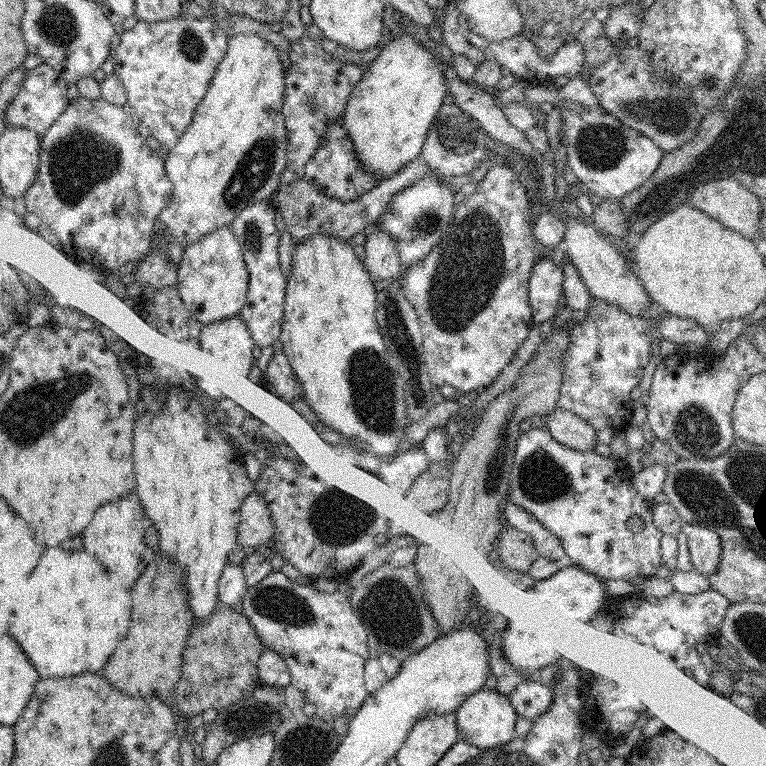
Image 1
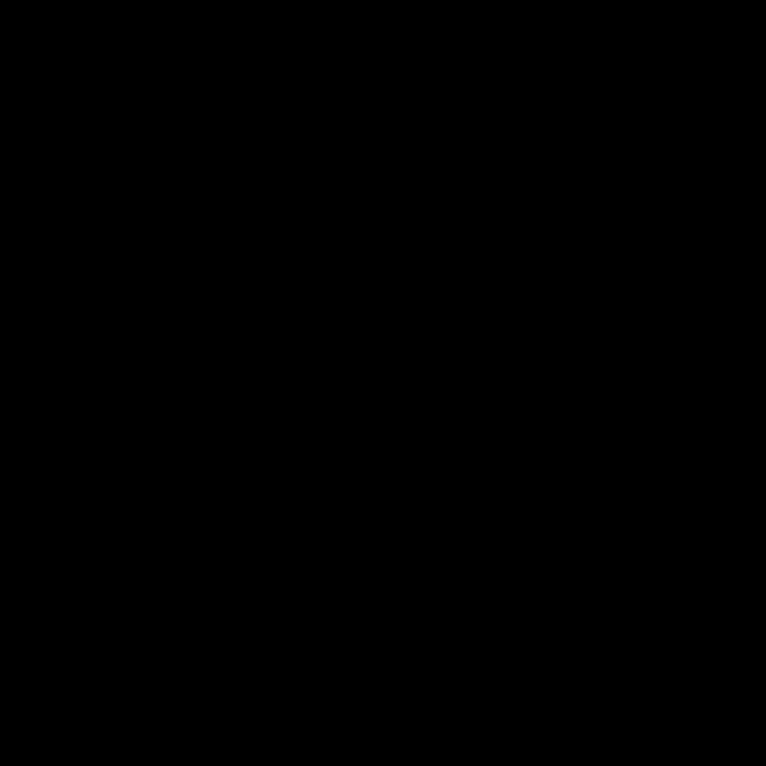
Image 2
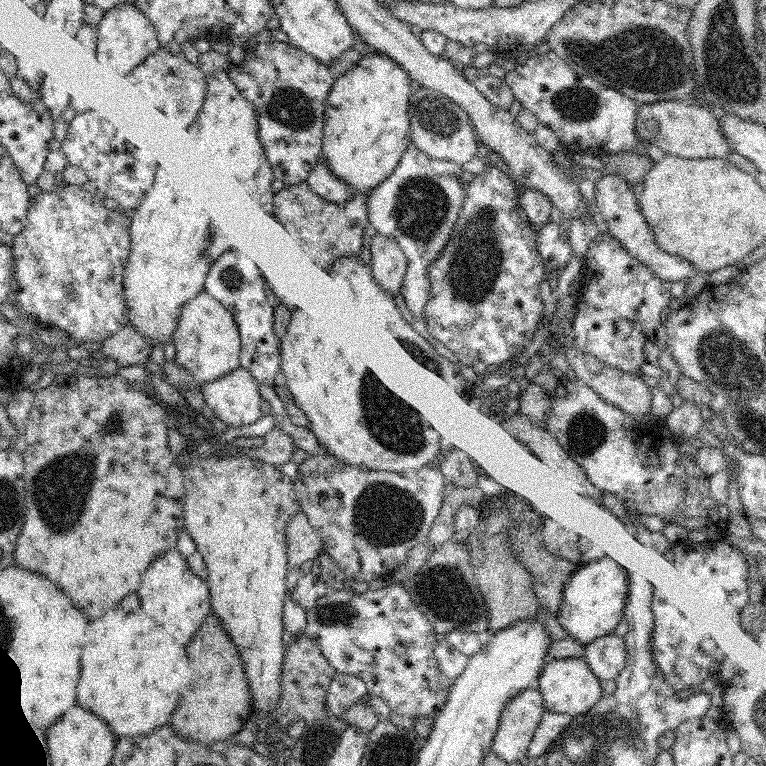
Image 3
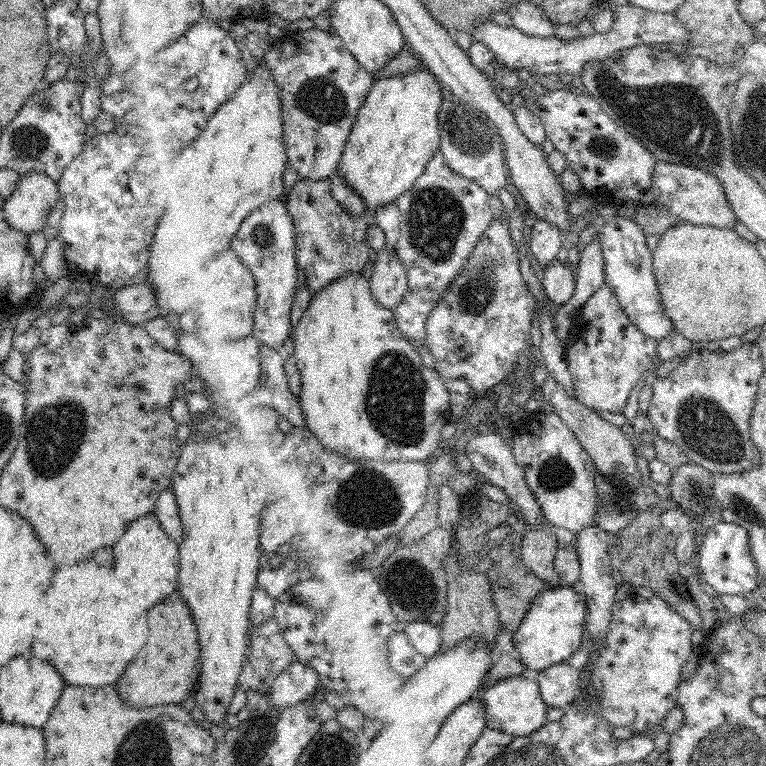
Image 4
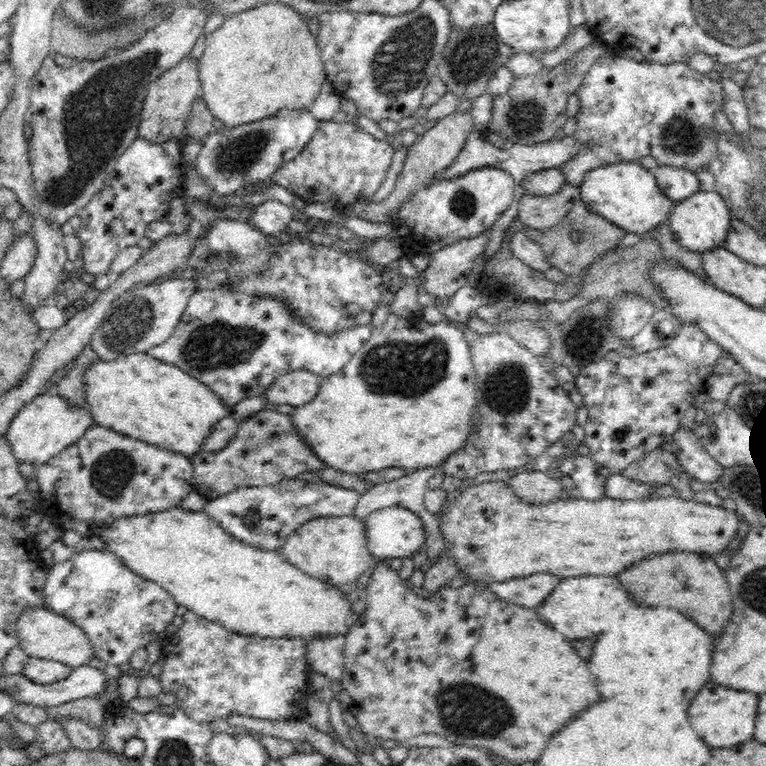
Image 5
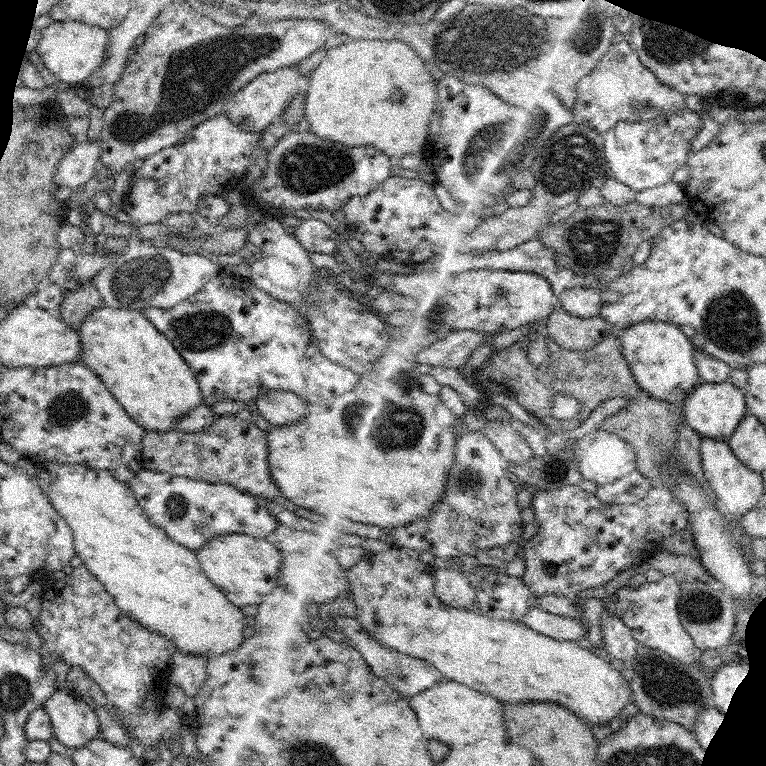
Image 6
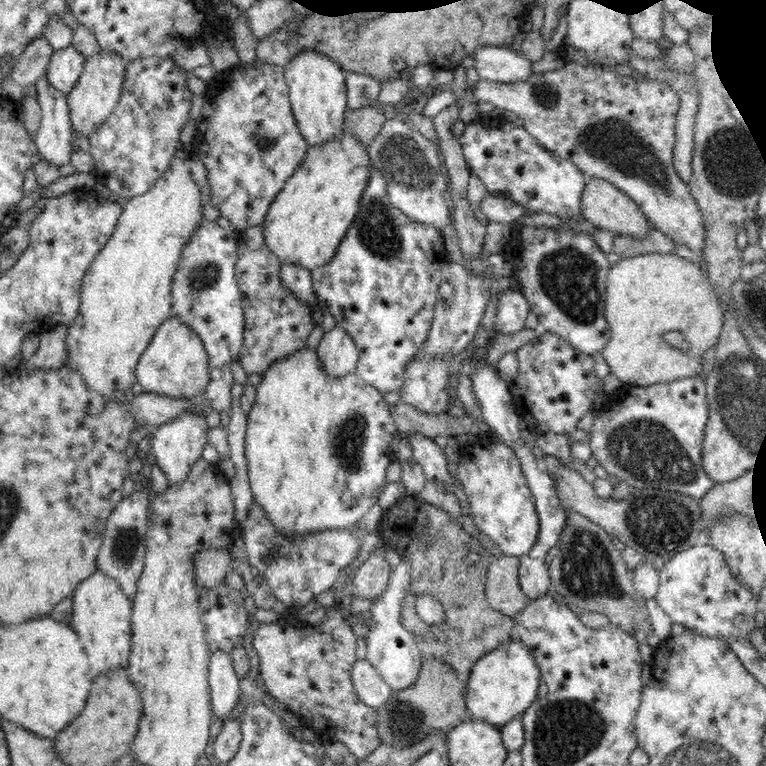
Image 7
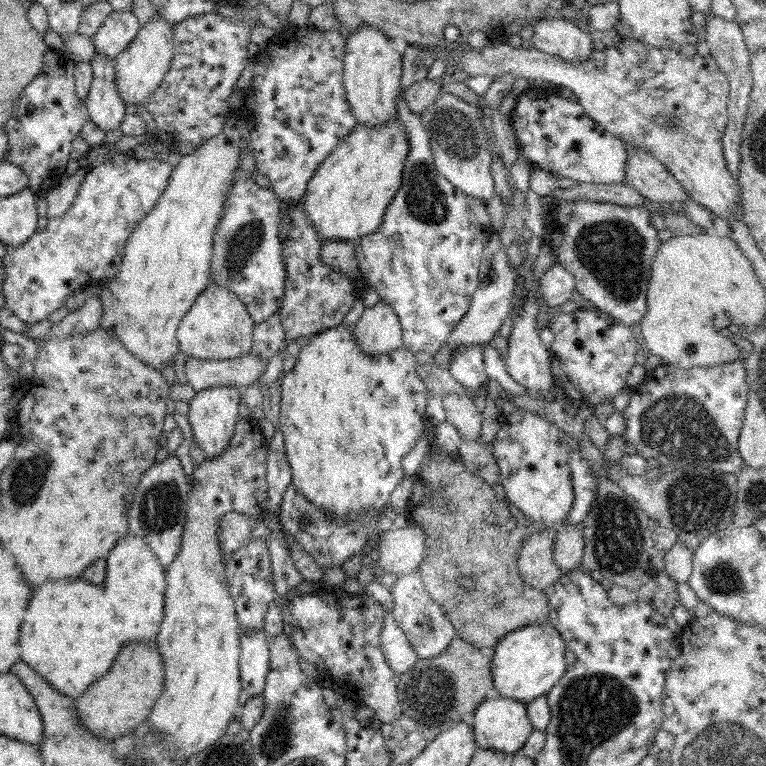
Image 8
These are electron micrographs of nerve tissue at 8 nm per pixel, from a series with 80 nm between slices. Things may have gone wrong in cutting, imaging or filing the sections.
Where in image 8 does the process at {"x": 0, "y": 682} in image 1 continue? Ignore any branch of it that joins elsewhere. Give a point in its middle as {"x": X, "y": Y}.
{"x": 2, "y": 703}

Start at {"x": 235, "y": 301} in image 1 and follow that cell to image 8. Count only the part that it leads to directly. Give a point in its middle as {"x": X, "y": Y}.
{"x": 218, "y": 326}

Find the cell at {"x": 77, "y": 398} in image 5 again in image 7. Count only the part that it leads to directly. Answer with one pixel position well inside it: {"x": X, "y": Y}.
{"x": 365, "y": 125}

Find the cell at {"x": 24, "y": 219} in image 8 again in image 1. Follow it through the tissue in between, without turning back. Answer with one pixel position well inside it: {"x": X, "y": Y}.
{"x": 19, "y": 156}

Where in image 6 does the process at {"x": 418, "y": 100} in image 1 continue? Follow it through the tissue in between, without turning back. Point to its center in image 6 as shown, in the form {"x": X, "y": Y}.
{"x": 141, "y": 366}

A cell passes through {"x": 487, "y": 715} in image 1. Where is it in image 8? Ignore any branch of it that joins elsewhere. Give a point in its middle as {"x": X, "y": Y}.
{"x": 501, "y": 724}

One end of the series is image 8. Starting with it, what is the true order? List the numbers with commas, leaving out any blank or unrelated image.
8, 7, 6, 5, 4, 3, 1

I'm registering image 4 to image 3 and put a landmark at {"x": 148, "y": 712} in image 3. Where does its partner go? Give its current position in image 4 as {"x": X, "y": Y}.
{"x": 105, "y": 661}

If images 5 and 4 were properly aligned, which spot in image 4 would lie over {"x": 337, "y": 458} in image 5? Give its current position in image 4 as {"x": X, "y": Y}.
{"x": 311, "y": 325}

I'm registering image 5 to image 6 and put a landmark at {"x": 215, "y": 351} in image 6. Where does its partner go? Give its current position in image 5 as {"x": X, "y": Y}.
{"x": 223, "y": 364}

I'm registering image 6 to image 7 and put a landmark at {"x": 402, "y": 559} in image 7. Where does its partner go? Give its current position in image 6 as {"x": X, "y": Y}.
{"x": 512, "y": 416}

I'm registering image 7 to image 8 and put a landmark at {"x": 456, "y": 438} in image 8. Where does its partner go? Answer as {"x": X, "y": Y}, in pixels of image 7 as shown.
{"x": 416, "y": 468}

